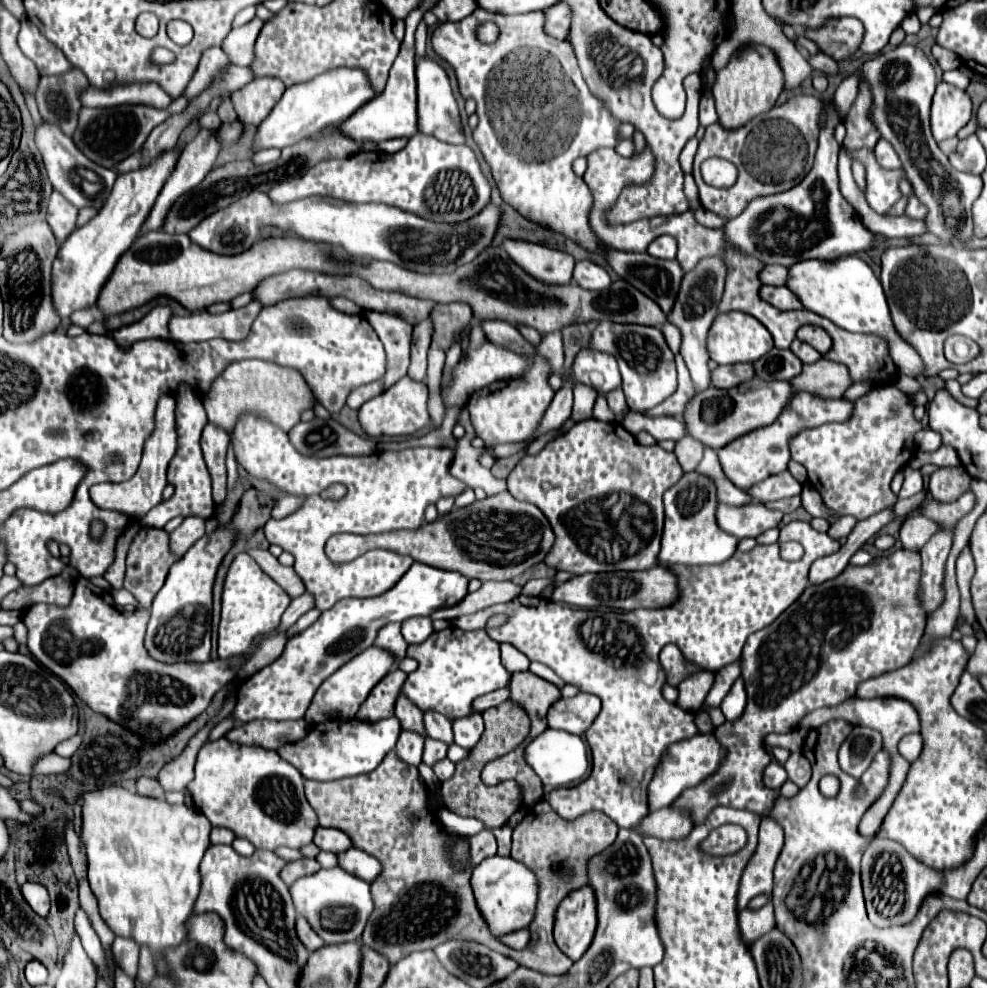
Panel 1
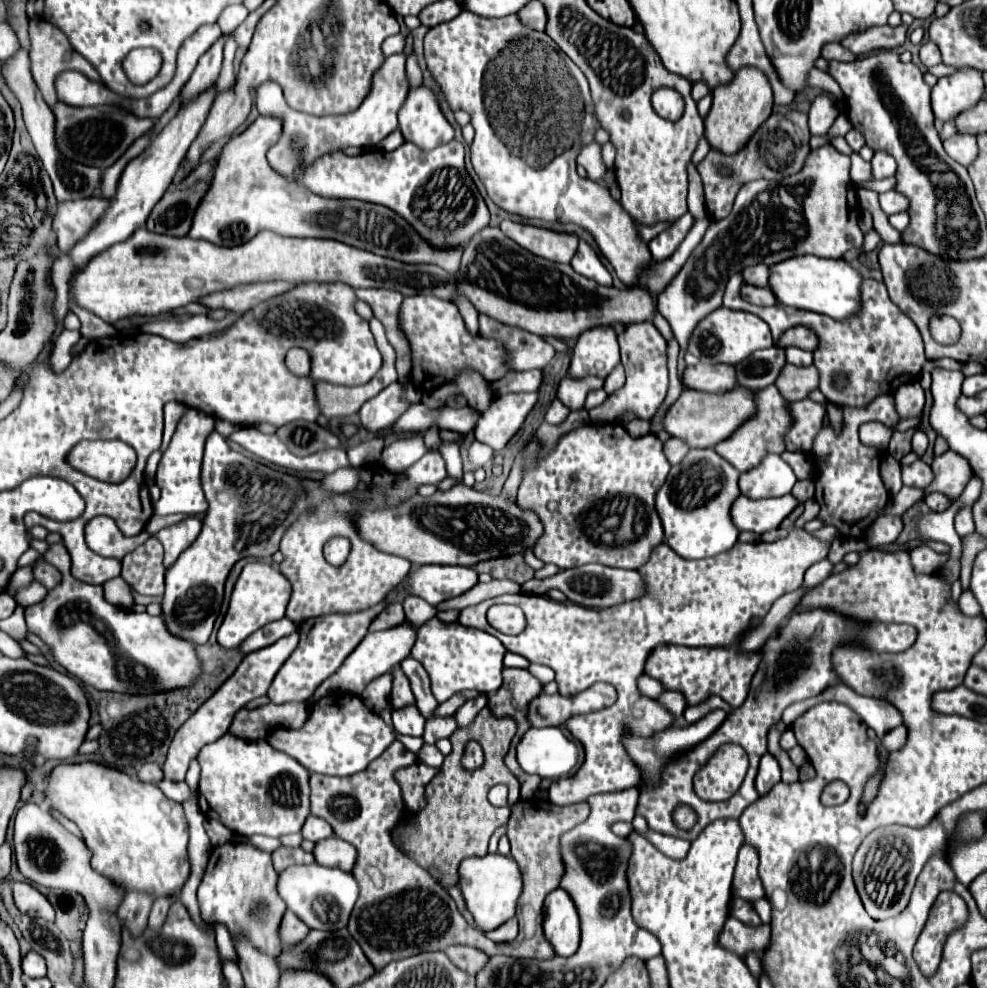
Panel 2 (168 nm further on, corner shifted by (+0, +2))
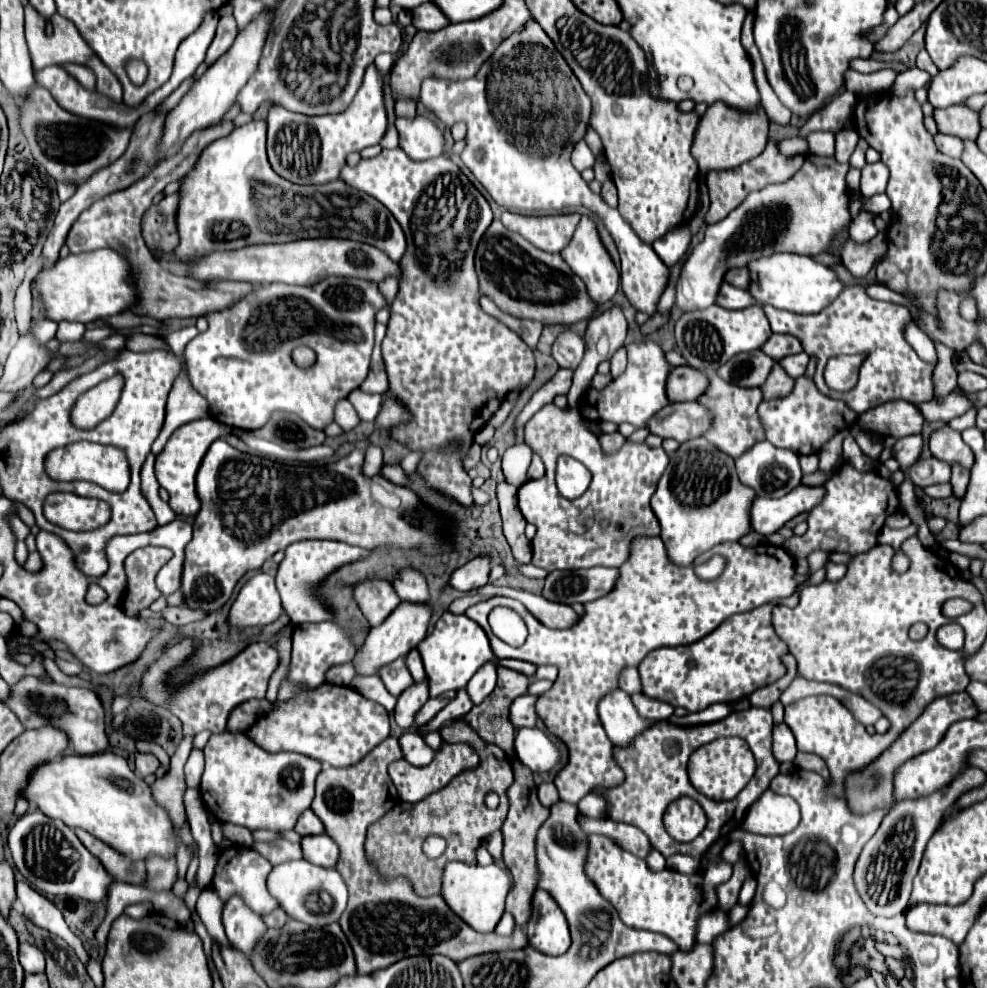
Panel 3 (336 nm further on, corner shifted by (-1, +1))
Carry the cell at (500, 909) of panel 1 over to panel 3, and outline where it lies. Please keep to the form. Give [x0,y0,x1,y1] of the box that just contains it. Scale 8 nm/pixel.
[440,862,510,932]

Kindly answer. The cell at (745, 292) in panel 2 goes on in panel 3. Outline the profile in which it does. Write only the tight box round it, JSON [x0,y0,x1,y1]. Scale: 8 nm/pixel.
[718,282,756,308]

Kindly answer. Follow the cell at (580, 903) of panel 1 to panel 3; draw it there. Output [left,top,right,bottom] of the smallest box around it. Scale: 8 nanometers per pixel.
[526,890,570,956]

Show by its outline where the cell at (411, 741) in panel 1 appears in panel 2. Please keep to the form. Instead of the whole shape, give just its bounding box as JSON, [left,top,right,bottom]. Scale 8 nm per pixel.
[393,705,425,737]

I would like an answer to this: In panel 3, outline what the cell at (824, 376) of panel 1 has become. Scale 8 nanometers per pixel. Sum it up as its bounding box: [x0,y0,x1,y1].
[760,364,794,400]

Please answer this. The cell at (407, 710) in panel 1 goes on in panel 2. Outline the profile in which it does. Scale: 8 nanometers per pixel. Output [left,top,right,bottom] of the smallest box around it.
[391,667,415,709]

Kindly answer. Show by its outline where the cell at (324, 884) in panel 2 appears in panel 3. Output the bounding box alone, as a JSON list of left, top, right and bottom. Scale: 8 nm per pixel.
[268,860,348,926]

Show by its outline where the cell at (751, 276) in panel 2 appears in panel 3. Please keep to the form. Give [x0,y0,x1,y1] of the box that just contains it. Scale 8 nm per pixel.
[724,268,750,288]

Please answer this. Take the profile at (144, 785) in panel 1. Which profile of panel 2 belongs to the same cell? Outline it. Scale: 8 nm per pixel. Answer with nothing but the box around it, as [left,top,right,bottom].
[137,763,163,783]

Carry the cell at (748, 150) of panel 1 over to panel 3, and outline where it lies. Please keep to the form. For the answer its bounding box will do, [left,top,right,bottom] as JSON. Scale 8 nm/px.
[704,142,804,224]

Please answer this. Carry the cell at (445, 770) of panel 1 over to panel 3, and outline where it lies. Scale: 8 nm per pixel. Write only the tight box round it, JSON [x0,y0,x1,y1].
[398,730,434,766]

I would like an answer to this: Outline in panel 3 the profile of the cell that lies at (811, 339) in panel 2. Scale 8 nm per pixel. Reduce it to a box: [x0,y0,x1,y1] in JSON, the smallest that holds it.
[760,334,802,362]

